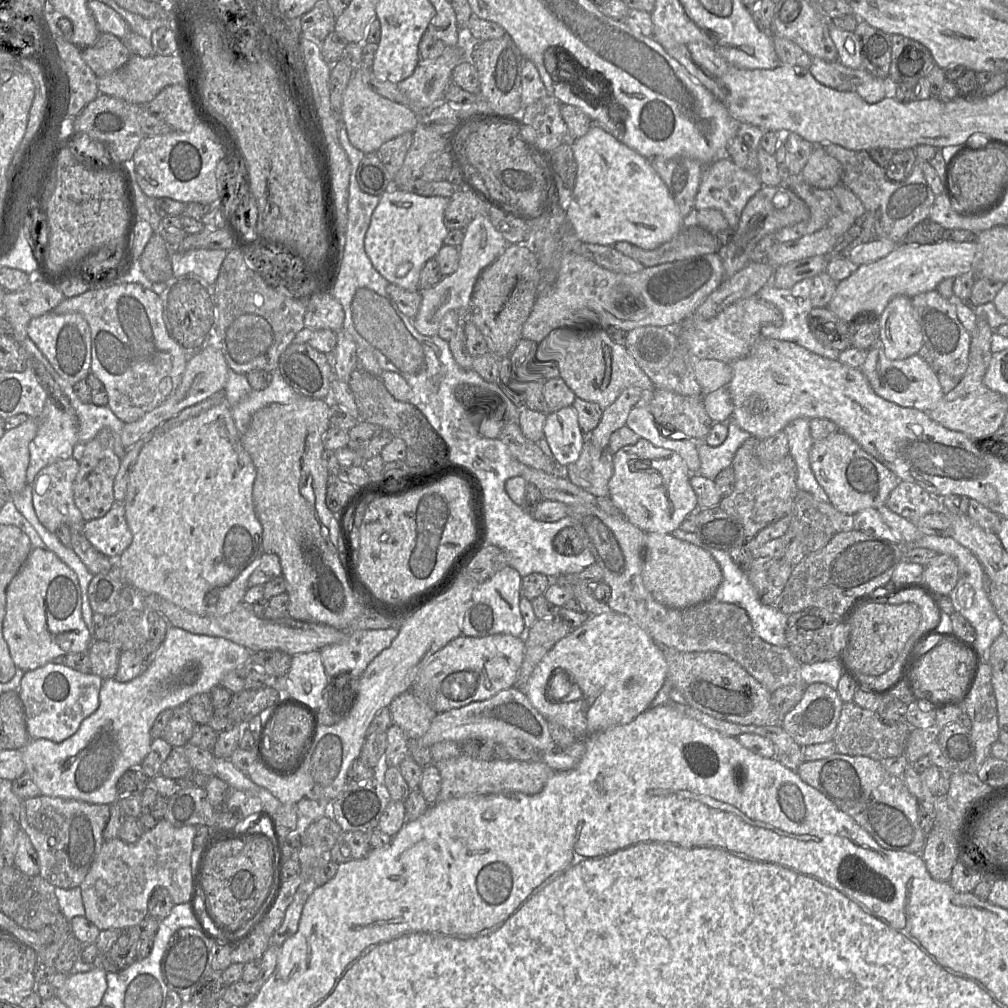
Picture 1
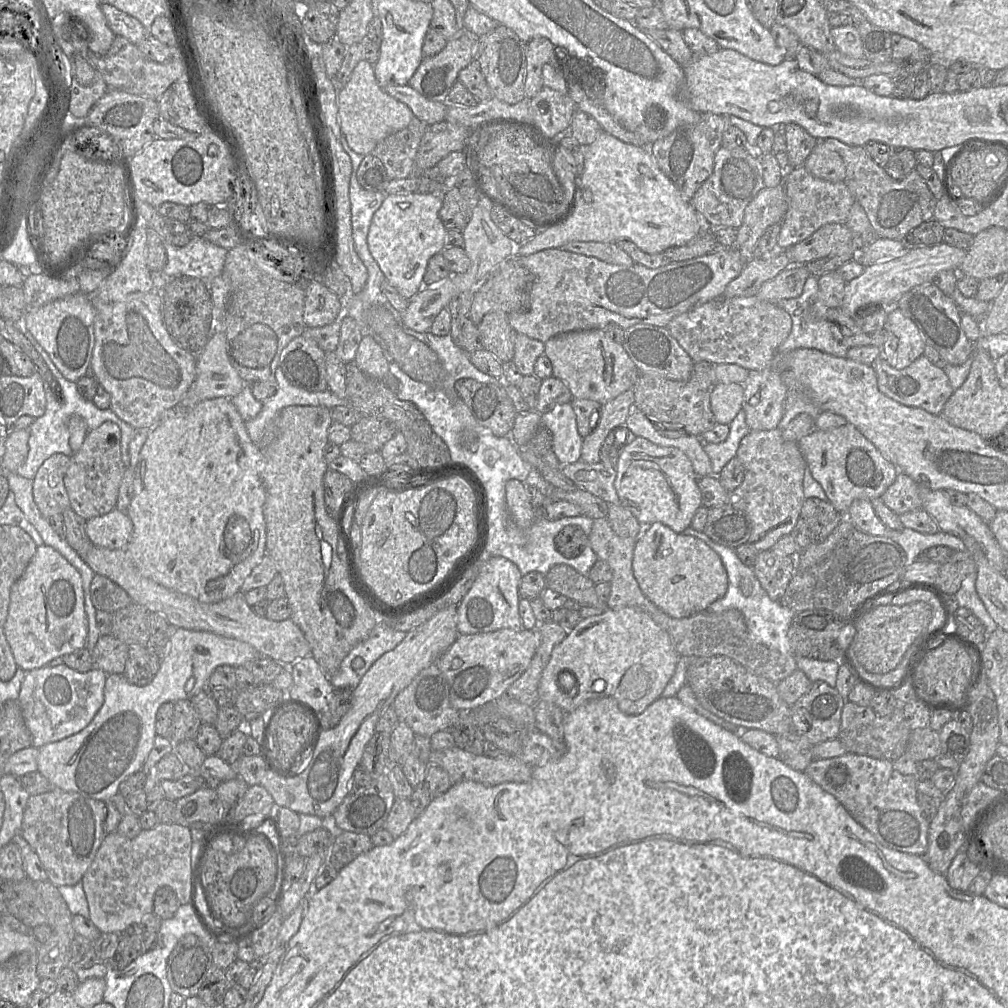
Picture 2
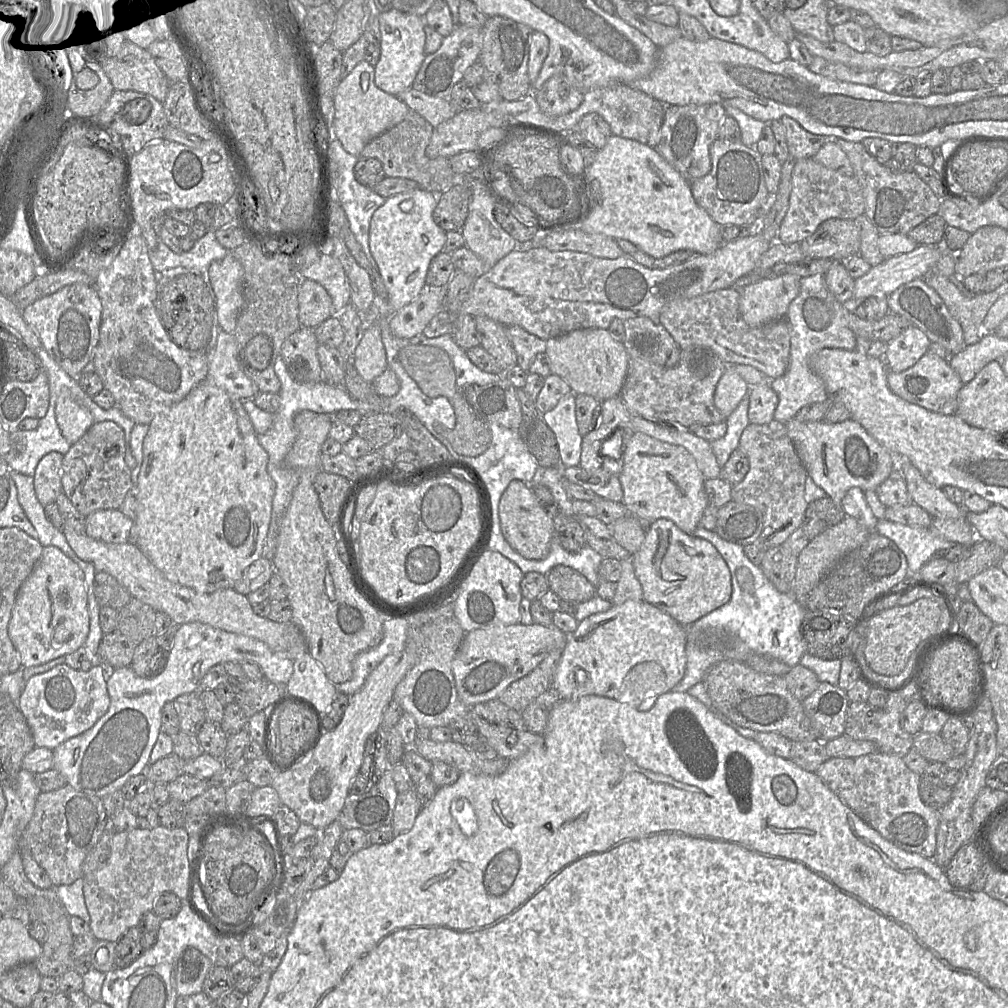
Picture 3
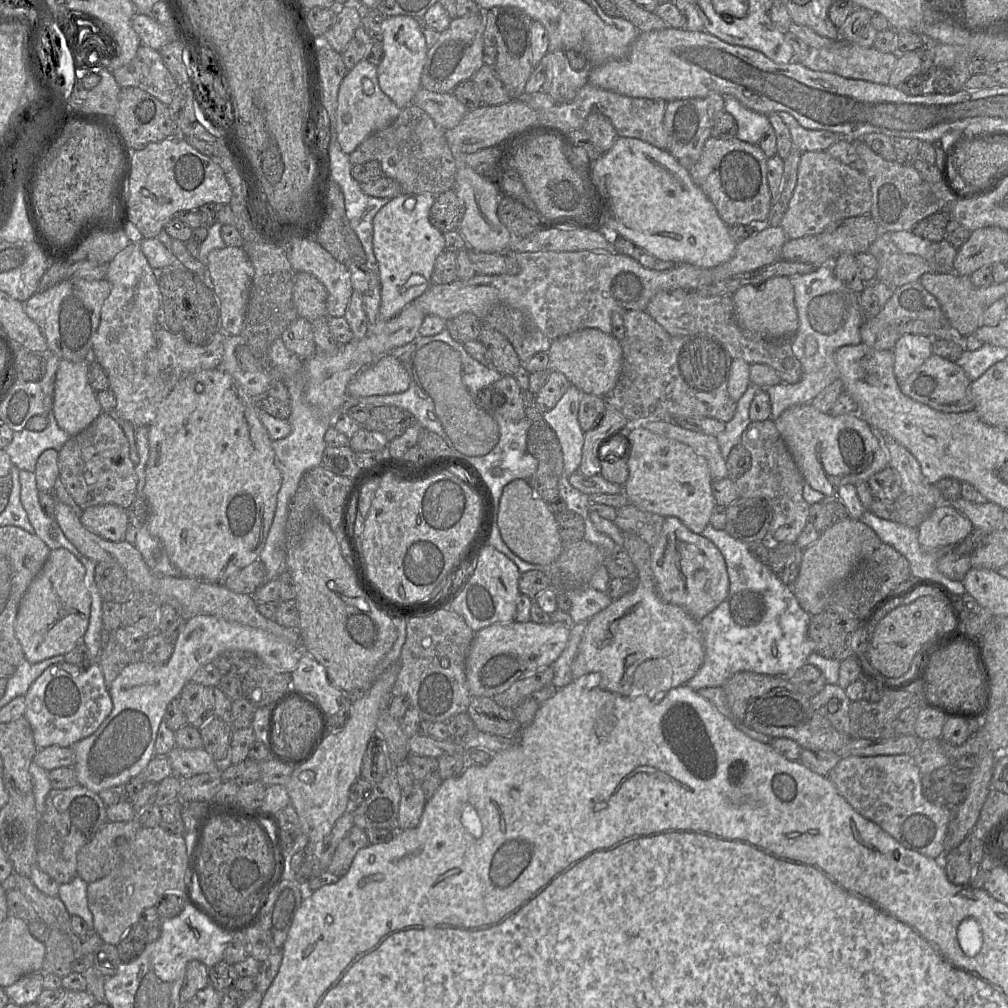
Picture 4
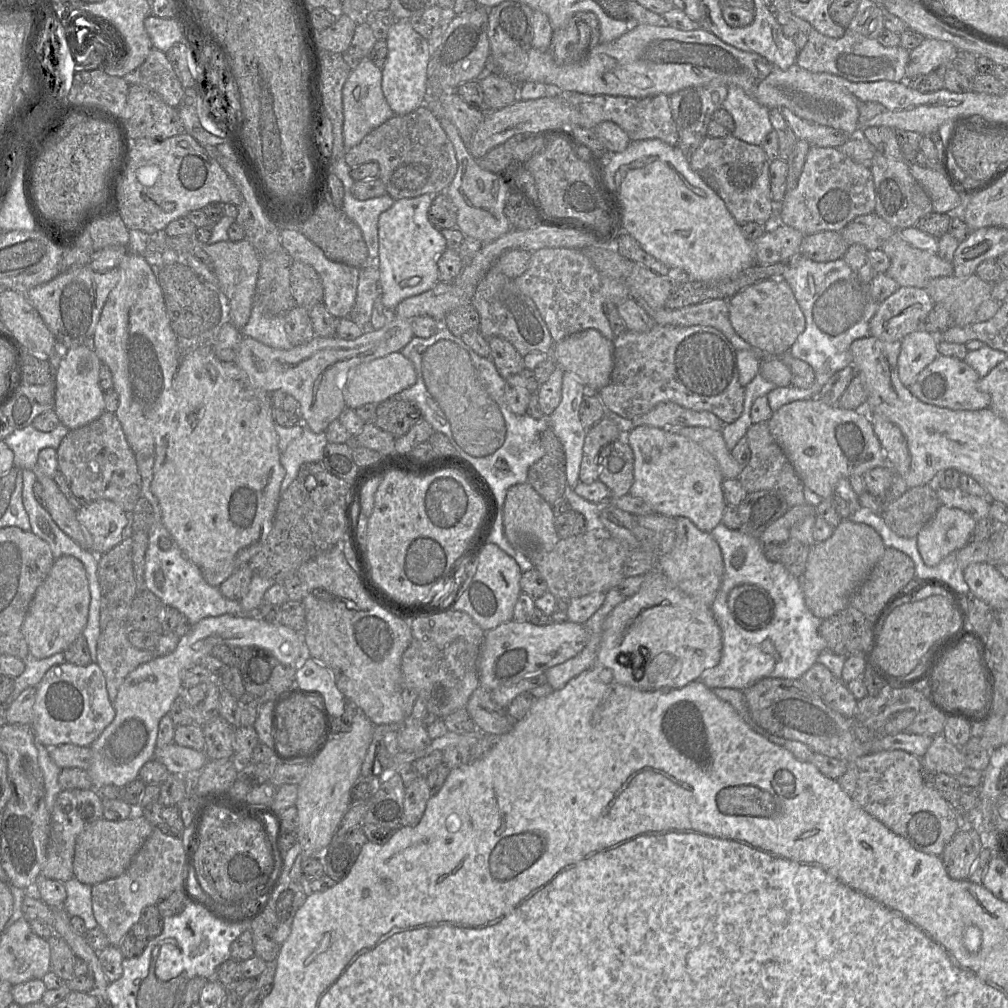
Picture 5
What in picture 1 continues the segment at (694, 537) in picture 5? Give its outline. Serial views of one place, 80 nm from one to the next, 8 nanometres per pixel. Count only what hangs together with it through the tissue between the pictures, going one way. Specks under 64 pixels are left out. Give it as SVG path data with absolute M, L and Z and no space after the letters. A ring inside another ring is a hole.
M650 532L646 533L642 580L659 603L683 609L714 598L723 575L715 558L704 548L677 539L671 534Z

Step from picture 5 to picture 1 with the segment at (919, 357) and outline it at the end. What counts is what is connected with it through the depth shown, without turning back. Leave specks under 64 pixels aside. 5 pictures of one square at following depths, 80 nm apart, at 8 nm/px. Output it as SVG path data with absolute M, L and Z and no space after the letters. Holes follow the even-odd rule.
M893 297L880 316L879 345L890 360L903 360L917 355L923 346L920 325L913 309L911 298Z

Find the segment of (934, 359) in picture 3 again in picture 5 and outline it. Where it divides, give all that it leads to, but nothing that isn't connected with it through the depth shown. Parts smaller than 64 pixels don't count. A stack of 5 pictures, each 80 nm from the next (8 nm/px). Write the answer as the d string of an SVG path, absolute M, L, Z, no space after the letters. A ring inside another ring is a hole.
M938 356L917 376L908 390L920 401L951 410L980 410L990 407L991 397L978 389L980 377L964 361L947 356Z

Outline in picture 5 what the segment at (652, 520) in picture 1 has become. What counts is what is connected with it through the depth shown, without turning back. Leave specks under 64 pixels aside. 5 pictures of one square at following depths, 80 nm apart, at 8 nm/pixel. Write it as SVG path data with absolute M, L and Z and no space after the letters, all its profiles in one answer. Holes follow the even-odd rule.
M639 426L625 436L634 454L634 481L629 494L642 499L655 513L687 517L700 530L710 532L722 521L725 507L724 477L715 458L695 442L663 428Z

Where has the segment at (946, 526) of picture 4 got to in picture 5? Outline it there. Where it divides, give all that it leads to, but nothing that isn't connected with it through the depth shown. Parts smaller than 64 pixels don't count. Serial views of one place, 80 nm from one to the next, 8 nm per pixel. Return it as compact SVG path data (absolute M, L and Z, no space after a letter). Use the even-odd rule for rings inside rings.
M940 505L917 535L917 548L924 563L936 566L947 555L963 548L971 540L976 524L965 511Z

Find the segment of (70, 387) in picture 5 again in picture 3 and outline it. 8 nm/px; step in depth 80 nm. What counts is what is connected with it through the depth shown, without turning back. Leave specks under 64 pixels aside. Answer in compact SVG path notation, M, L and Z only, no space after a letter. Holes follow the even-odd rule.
M62 390L55 408L56 422L62 435L70 443L76 443L94 424L90 411L75 402L68 390Z

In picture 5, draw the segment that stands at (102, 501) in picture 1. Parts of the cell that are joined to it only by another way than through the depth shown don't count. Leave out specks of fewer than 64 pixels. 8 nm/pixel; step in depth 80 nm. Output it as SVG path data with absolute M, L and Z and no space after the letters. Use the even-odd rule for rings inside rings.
M105 411L87 425L70 430L57 448L57 462L57 470L64 475L72 495L81 505L106 499L126 512L134 509L140 497L141 475L115 413Z

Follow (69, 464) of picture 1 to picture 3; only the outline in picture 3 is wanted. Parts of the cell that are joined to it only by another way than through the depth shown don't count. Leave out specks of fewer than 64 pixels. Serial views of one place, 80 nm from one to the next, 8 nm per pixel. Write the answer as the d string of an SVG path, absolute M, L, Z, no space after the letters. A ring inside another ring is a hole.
M52 451L39 461L34 474L34 490L42 506L56 502L63 492L61 483L61 467L63 462L61 453Z

